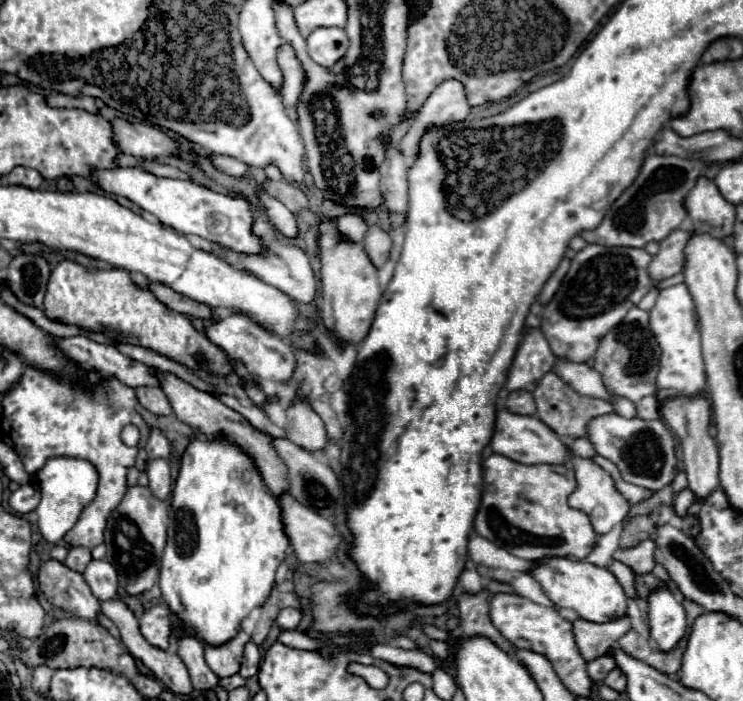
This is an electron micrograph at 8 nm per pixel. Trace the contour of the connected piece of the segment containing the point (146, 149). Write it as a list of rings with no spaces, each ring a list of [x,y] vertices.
[[[121,117],[109,121],[113,127],[113,139],[117,139],[117,147],[123,153],[147,159],[159,159],[177,151],[177,145],[161,133],[159,127],[145,123],[129,123]]]

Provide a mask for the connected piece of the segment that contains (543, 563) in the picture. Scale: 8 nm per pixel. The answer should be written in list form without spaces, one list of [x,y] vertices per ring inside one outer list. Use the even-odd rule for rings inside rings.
[[[553,557],[553,559],[537,561],[537,567],[529,569],[527,573],[539,581],[539,585],[543,587],[543,591],[553,603],[577,611],[577,615],[585,621],[605,623],[625,615],[627,611],[627,595],[619,585],[617,577],[607,567],[593,565],[585,559]]]

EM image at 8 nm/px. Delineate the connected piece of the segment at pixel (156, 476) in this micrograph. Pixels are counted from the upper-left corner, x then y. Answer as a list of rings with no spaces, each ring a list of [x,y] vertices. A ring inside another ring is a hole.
[[[153,459],[147,465],[147,475],[149,475],[149,491],[157,495],[157,499],[167,501],[171,495],[171,473],[169,473],[169,463],[165,459]]]

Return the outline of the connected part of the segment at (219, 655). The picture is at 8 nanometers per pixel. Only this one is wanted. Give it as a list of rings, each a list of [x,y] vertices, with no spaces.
[[[239,631],[239,635],[235,639],[231,639],[229,643],[221,645],[221,647],[205,647],[205,661],[211,667],[211,671],[219,677],[231,677],[235,673],[239,673],[241,669],[241,655],[243,655],[243,647],[245,643],[249,643],[251,637],[243,631]]]

